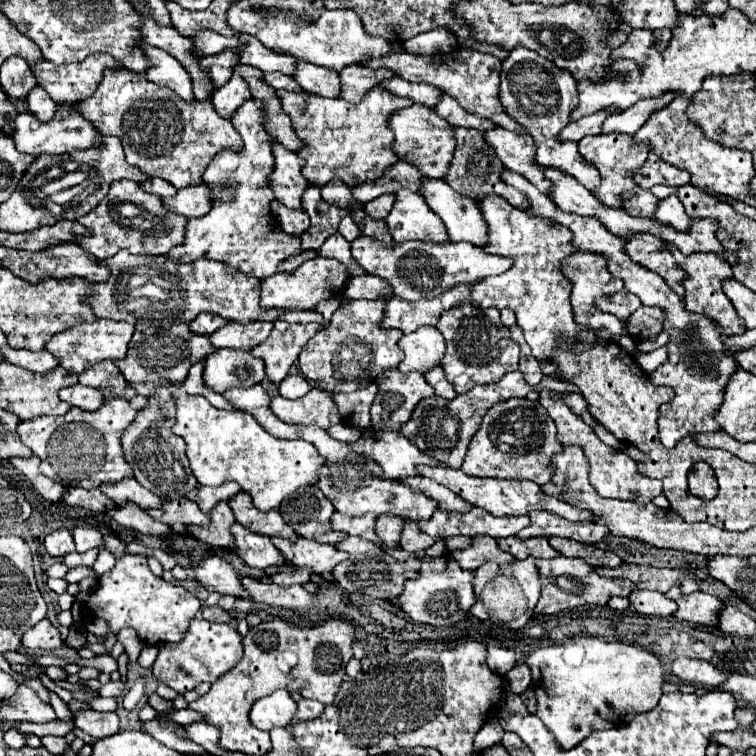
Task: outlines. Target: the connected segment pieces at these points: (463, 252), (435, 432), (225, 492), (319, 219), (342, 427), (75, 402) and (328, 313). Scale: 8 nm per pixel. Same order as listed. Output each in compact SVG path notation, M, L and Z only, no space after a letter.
M360 236L352 242L352 256L368 274L376 274L392 284L392 294L404 300L422 300L434 298L444 290L450 290L458 284L476 282L486 276L496 276L512 268L512 258L494 256L484 252L482 248L470 246L468 242L446 242L446 244L432 244L432 242L394 242L392 246L384 246L368 236Z
M516 370L516 372L508 372L504 374L504 378L496 384L488 384L488 386L474 386L470 392L456 396L454 400L444 400L440 396L432 396L422 400L416 410L412 412L410 422L406 422L400 430L400 434L404 438L408 438L410 442L414 442L422 452L438 458L440 462L448 464L450 468L460 468L468 444L472 440L472 436L478 432L480 422L484 418L484 414L496 404L496 402L504 402L508 398L526 398L526 394L532 388L524 382L524 376Z
M226 482L226 484L220 484L220 486L198 486L192 500L200 506L200 510L202 510L204 514L210 514L212 508L214 508L218 502L232 498L232 496L238 494L240 490L242 490L242 488L240 488L236 482Z
M310 186L304 192L304 210L310 216L312 226L300 236L302 250L320 250L324 240L338 230L338 224L344 216L348 216L348 210L328 206L328 202L322 200L320 188Z
M340 422L340 424L332 426L328 432L330 432L330 434L332 434L336 440L340 440L340 442L358 442L364 430L354 428L354 426L350 426L350 424Z
M80 384L60 390L60 398L70 406L78 406L82 410L98 410L106 400L100 390L90 386L80 386Z
M328 298L328 300L322 300L322 302L316 306L316 310L324 316L324 322L328 324L330 318L332 318L332 314L338 310L338 306L340 306L340 300L338 300L338 298Z

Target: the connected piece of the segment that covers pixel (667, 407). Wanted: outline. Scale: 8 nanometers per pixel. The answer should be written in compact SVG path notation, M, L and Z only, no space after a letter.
M504 170L502 178L504 178L506 184L510 184L510 186L522 190L524 194L528 194L530 204L532 204L526 210L528 214L544 216L544 218L550 218L550 220L566 226L572 232L572 236L574 236L572 242L574 242L574 246L578 250L604 254L608 258L608 264L610 264L610 274L614 278L620 278L628 292L636 294L642 300L644 306L658 306L658 308L664 310L664 314L666 314L666 318L664 318L664 332L668 332L668 336L670 336L670 340L666 344L668 346L668 362L664 362L664 366L660 366L660 370L654 370L650 374L650 380L654 384L662 384L662 386L674 388L676 396L674 396L672 402L660 406L660 414L658 414L660 442L666 448L674 448L688 434L720 430L720 426L714 420L716 418L716 410L722 404L724 386L728 384L728 378L738 370L736 360L732 356L728 356L728 352L724 350L720 326L716 326L716 322L712 322L708 316L694 314L694 312L688 314L688 310L684 310L684 302L676 296L676 292L672 292L666 286L664 278L658 276L658 274L648 272L638 262L632 262L628 258L628 254L624 254L624 242L626 240L610 234L600 220L562 212L546 194L542 194L536 186L532 186L520 174Z

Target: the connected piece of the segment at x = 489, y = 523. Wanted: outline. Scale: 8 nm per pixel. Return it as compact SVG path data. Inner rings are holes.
M472 508L468 512L448 512L436 510L430 520L418 520L420 532L438 538L452 536L492 536L506 538L514 536L518 530L528 526L528 516L504 516L496 518L482 508Z

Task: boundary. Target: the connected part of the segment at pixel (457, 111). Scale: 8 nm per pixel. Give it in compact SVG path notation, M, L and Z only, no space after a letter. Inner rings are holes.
M444 94L442 100L438 102L436 114L442 116L444 120L448 120L448 124L452 124L454 128L476 128L480 132L486 132L486 130L496 128L496 124L492 120L480 118L476 114L470 114L454 98L448 98L448 94Z

